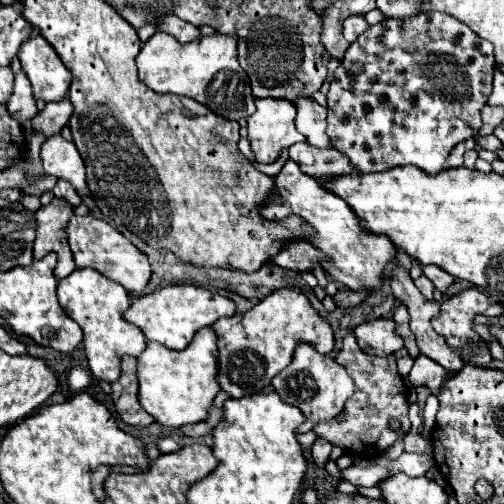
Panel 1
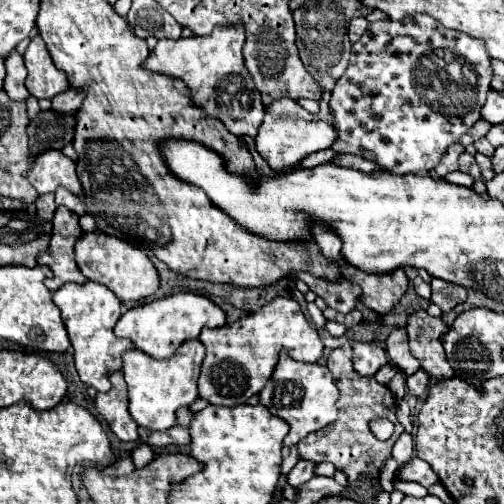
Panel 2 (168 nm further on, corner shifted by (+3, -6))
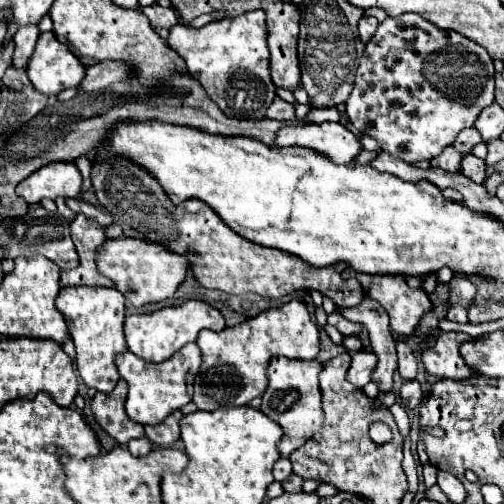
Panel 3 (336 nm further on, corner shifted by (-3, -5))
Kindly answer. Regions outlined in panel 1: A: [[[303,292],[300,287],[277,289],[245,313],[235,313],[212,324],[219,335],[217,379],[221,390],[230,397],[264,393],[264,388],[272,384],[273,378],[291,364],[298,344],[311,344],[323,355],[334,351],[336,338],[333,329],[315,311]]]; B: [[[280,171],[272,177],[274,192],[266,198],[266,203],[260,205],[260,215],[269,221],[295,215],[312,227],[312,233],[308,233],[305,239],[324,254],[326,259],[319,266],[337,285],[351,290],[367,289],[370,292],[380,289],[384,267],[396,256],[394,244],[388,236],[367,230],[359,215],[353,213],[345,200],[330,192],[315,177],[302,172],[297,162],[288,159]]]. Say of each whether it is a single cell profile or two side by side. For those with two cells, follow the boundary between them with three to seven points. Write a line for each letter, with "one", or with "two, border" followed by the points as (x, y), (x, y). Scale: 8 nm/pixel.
A: one
B: one

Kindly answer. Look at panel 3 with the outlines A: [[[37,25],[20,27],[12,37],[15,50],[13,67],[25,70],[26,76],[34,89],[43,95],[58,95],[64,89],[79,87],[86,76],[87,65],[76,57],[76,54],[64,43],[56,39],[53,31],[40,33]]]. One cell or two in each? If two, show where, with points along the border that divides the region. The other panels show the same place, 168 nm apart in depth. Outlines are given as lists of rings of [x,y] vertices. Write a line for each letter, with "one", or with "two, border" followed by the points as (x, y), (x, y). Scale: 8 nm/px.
A: two, border (40, 33), (37, 36), (25, 69)

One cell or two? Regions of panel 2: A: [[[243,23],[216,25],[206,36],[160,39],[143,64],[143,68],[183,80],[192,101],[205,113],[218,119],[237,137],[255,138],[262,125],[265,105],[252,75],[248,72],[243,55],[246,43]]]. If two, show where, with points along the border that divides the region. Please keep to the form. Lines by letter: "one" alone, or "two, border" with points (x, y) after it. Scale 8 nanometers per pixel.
A: one

